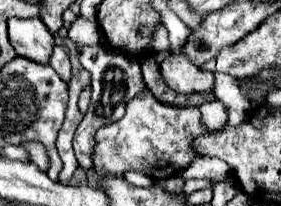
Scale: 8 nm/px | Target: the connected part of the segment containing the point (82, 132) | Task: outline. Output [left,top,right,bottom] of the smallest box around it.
[73,47,145,169]

